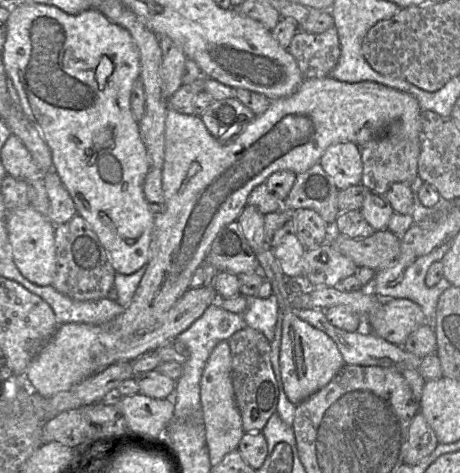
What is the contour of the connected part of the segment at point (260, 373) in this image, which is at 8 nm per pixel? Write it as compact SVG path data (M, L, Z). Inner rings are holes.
M251 327L235 332L228 344L231 354L231 378L236 403L242 419L244 433L261 432L278 402L278 386L271 364L271 342L265 335Z

